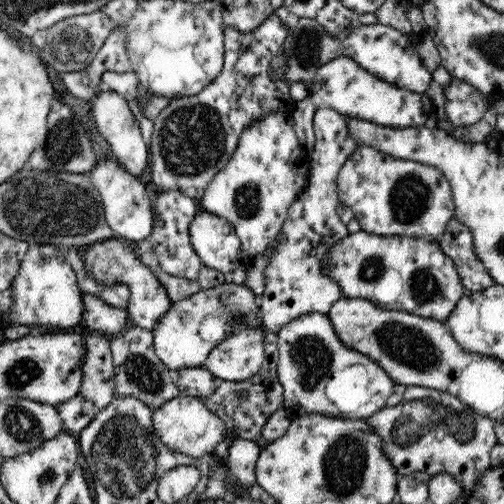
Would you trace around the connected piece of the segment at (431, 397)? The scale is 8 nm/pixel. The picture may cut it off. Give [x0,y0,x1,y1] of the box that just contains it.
[366,386,498,490]

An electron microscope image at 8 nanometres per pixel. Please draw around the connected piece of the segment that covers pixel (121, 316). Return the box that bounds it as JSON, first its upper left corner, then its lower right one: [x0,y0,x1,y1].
[80,290,128,336]

